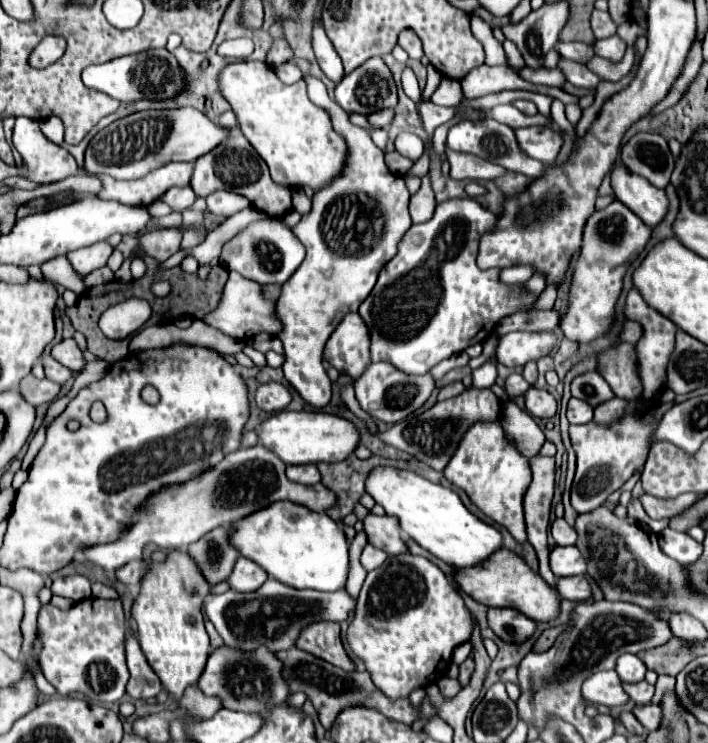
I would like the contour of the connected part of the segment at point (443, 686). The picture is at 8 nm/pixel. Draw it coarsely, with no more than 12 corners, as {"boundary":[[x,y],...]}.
{"boundary":[[442,677],[437,685],[448,697],[460,691],[458,679]]}

